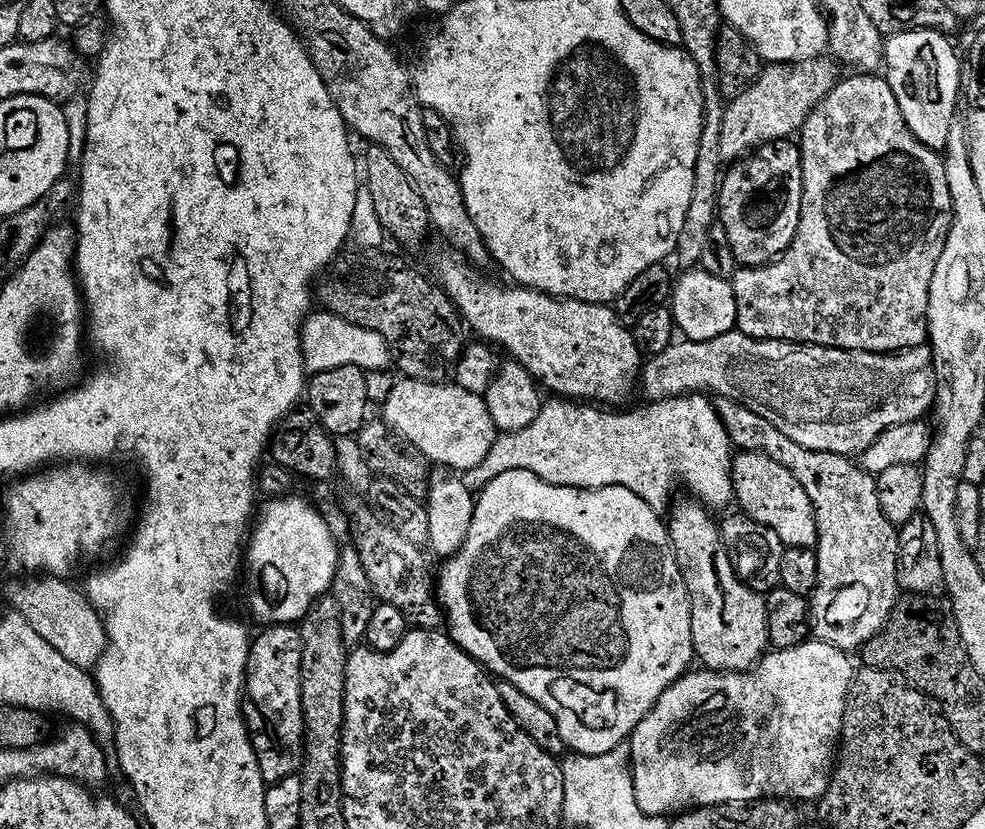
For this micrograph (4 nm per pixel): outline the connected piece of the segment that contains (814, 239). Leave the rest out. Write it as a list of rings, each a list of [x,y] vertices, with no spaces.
[[[852,76],[849,80],[842,81],[836,89],[834,87],[831,89],[831,98],[832,109],[829,112],[817,111],[809,117],[802,129],[802,139],[798,144],[804,165],[804,205],[800,216],[800,229],[790,251],[792,256],[796,255],[792,289],[784,296],[769,296],[761,289],[759,283],[752,281],[751,284],[748,280],[744,281],[742,286],[740,284],[740,288],[742,292],[743,290],[748,292],[748,298],[743,297],[739,301],[739,307],[735,309],[735,325],[761,342],[783,342],[789,346],[815,346],[817,349],[836,348],[832,350],[840,354],[852,352],[891,354],[927,345],[929,343],[927,299],[931,292],[931,279],[934,268],[947,246],[953,222],[950,187],[946,182],[945,157],[937,149],[927,148],[919,136],[908,129],[906,118],[898,106],[898,98],[894,98],[887,79],[880,77],[879,80],[876,76]]]

